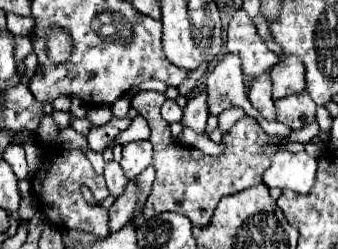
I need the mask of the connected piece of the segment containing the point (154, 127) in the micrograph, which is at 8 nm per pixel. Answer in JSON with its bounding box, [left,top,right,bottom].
[131,91,285,227]

